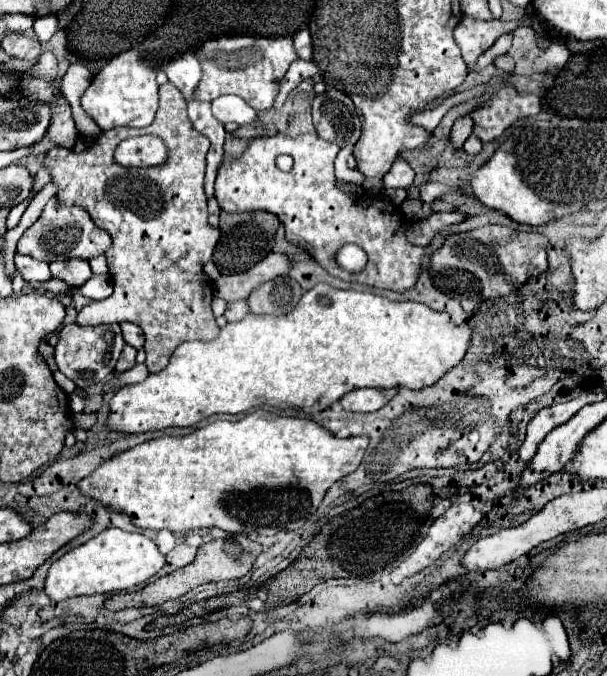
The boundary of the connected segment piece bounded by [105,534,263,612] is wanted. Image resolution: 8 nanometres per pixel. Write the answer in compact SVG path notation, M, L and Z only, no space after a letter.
M231 534L227 536L225 540L211 540L203 546L199 546L199 552L195 556L195 560L191 564L187 564L185 568L181 570L175 570L167 576L161 576L157 578L155 582L147 584L143 590L137 590L137 592L119 592L119 594L113 594L107 602L105 602L105 608L111 610L111 612L119 612L119 610L125 610L125 608L137 608L137 606L161 606L163 602L167 600L173 600L173 598L179 598L183 594L187 594L191 588L199 586L199 584L207 584L207 582L217 582L217 580L235 580L235 578L241 578L245 576L255 558L263 552L263 546L259 542L255 542L253 538L249 538L247 534Z

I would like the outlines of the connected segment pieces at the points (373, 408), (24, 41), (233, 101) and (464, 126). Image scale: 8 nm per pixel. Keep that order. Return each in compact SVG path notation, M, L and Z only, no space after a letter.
M375 388L353 390L345 394L339 400L339 404L343 410L349 410L349 412L377 412L395 396L395 392L397 392L395 388L391 390L375 390Z
M11 32L1 38L1 48L13 56L13 58L23 58L23 60L37 60L41 54L41 46L37 40L27 38L23 34Z
M219 96L217 100L211 102L213 116L221 122L237 122L241 126L251 124L251 120L257 116L257 112L239 96Z
M461 114L457 118L453 130L451 130L451 136L449 136L449 144L453 146L453 150L461 150L463 148L463 144L469 138L471 130L473 130L473 120L469 118L469 114Z

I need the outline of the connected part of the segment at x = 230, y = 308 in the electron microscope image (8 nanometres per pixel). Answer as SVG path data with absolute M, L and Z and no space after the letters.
M235 300L235 302L229 302L229 304L227 304L227 310L225 310L227 322L243 320L247 314L249 314L249 306L247 306L245 300Z

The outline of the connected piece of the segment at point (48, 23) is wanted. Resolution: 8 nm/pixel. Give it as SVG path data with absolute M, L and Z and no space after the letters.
M41 16L33 24L33 32L37 34L39 42L47 42L57 30L57 18L55 16Z

